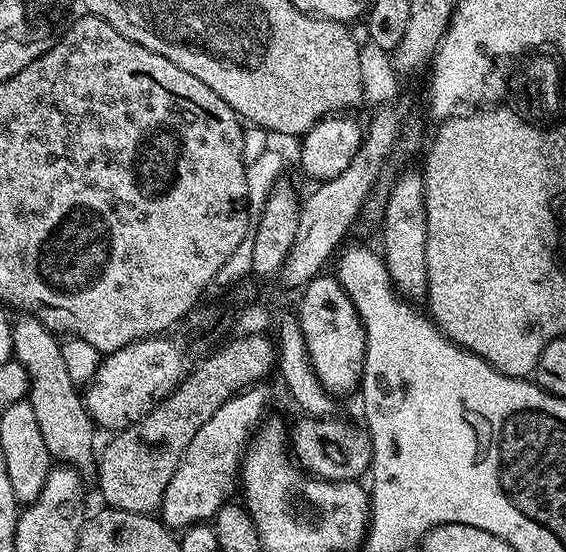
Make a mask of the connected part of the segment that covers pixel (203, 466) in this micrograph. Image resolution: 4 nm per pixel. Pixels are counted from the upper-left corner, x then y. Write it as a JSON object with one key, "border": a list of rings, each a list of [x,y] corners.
{"border":[[[257,384],[241,390],[226,400],[226,404],[222,404],[222,408],[218,408],[218,412],[214,412],[206,424],[202,424],[202,428],[198,428],[174,476],[170,476],[170,484],[166,484],[166,492],[160,501],[158,514],[165,526],[183,532],[197,522],[208,522],[221,505],[235,495],[232,493],[237,493],[240,464],[244,450],[248,447],[248,439],[269,413],[266,387]]]}

